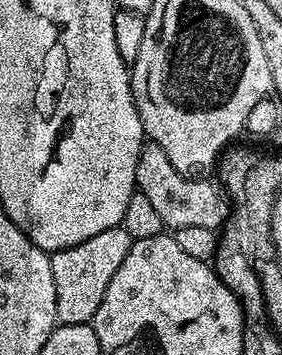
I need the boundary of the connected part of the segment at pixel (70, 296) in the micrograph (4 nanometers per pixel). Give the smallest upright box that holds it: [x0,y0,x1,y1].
[49,226,135,324]

